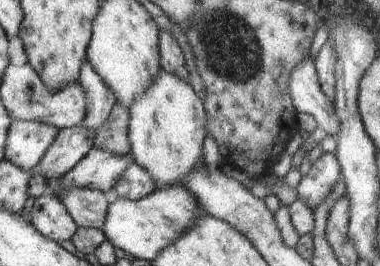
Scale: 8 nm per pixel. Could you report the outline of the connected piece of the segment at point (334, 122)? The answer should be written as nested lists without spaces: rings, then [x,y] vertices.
[[[308,56],[292,69],[288,80],[289,94],[300,115],[314,117],[317,127],[335,138],[340,131],[340,119],[334,101],[330,101],[320,87],[314,61]]]

